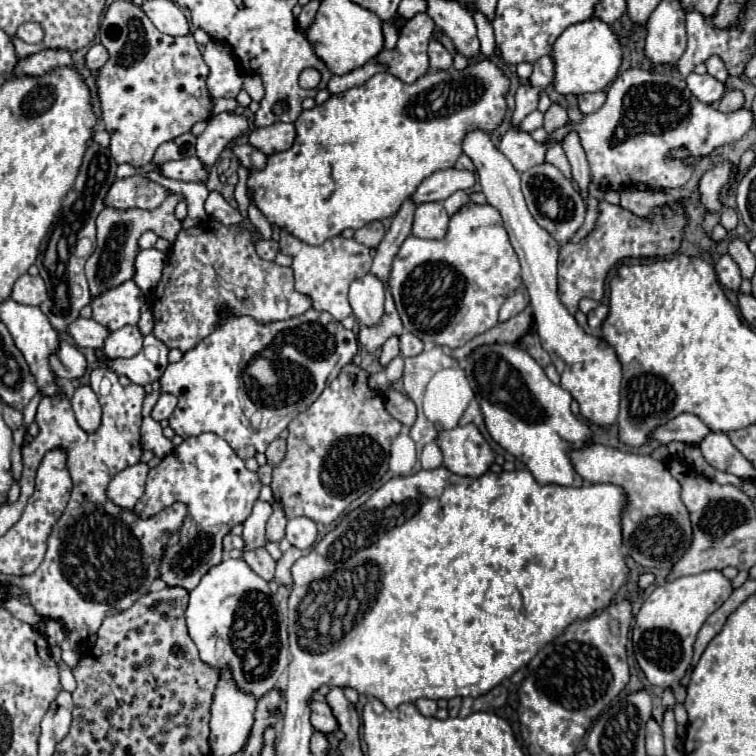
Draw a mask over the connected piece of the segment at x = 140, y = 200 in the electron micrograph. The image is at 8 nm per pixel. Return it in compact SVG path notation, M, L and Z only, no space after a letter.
M135 173L127 179L117 179L109 187L105 195L105 205L115 207L119 211L127 211L127 209L151 211L151 209L157 209L167 195L169 195L167 187L151 181L149 177Z

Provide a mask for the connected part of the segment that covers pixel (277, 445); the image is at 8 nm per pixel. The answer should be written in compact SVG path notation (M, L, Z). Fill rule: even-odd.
M275 439L269 447L267 447L267 451L265 451L265 455L267 455L267 463L273 467L273 465L279 465L281 463L281 457L285 455L285 439Z

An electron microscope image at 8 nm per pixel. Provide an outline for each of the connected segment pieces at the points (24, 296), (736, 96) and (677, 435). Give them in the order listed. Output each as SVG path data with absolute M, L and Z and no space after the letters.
M27 273L17 279L11 299L21 305L41 305L41 301L45 301L45 293L47 289L41 277Z
M725 91L725 95L721 97L721 101L719 101L719 111L723 111L723 113L731 113L731 111L737 111L737 109L741 109L743 107L743 93L741 91Z
M683 413L681 417L675 417L673 421L657 429L657 433L653 433L653 439L657 439L663 445L669 445L671 441L699 445L709 433L711 429L699 417Z

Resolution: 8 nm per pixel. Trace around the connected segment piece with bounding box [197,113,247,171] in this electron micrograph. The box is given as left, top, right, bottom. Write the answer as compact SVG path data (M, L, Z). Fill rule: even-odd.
M219 113L209 119L207 129L197 137L197 159L207 171L213 169L221 151L239 135L247 131L247 119L243 115Z

